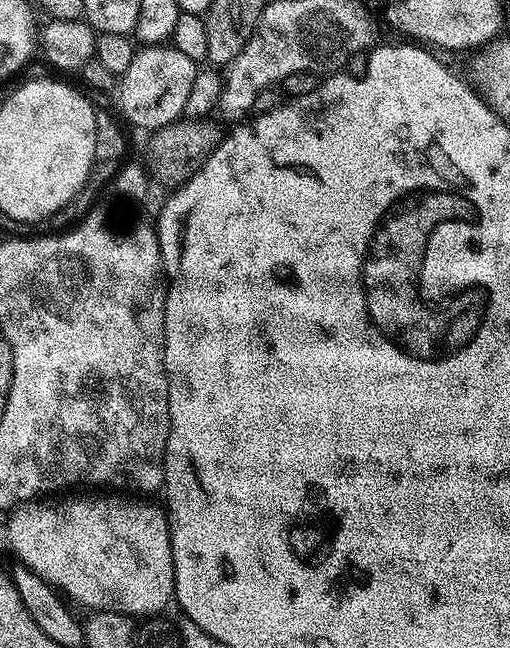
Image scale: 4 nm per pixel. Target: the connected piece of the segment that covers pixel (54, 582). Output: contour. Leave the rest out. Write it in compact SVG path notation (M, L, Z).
M72 494L69 500L56 500L53 504L40 504L44 502L29 502L27 504L21 504L19 508L15 509L11 513L12 516L8 520L8 544L12 547L13 552L18 556L16 557L19 560L19 563L27 565L28 568L34 570L42 579L44 579L48 584L52 585L53 588L59 590L69 601L77 600L80 604L85 604L88 607L88 610L99 610L101 612L122 612L125 616L129 618L147 618L154 616L160 613L163 613L165 610L164 607L169 603L173 603L174 597L176 595L176 579L174 578L174 558L172 557L172 529L168 523L168 513L163 507L160 508L156 504L147 504L147 499L144 498L129 498L124 494L88 494L92 496L76 496L80 494Z

